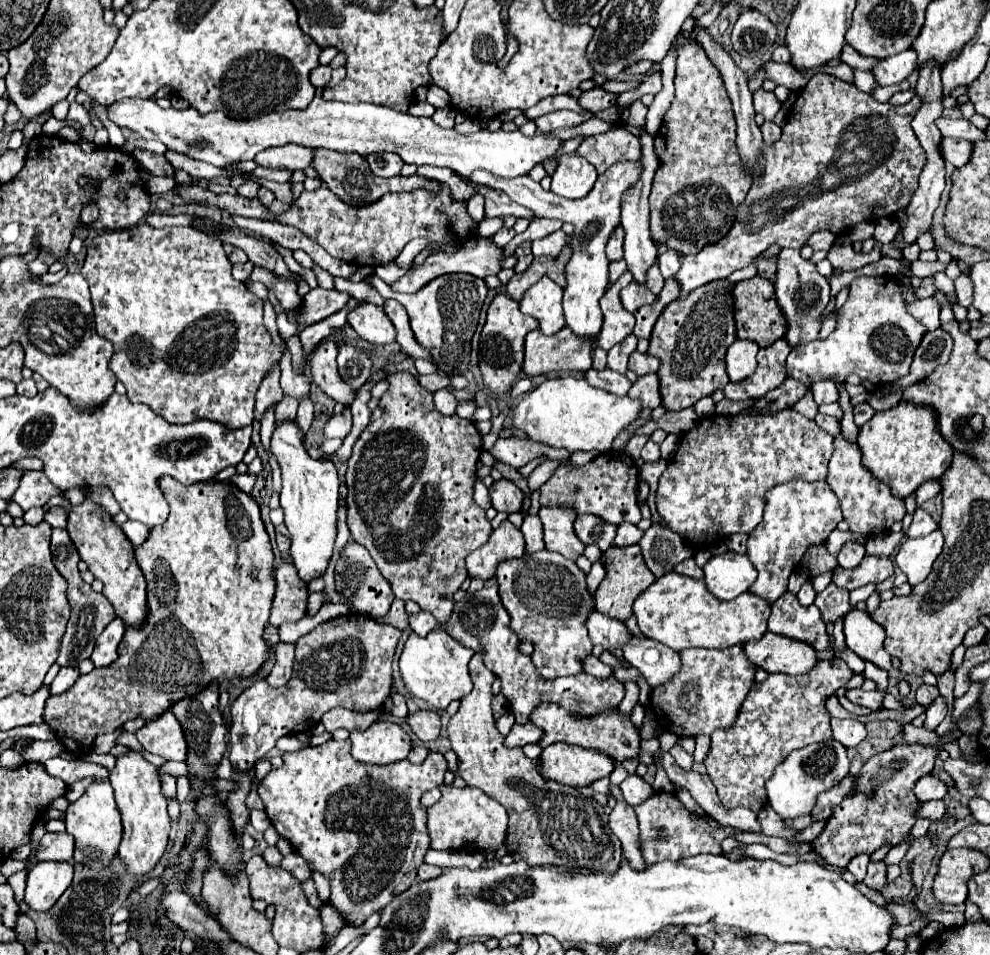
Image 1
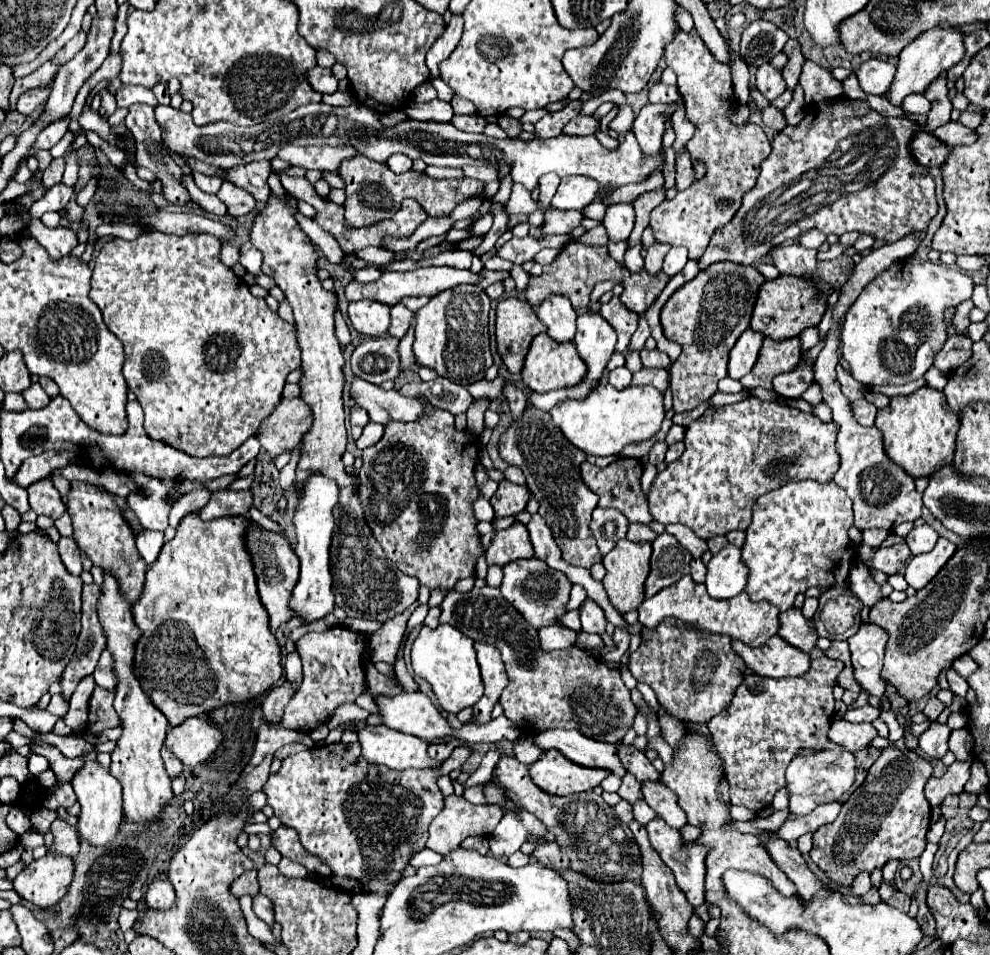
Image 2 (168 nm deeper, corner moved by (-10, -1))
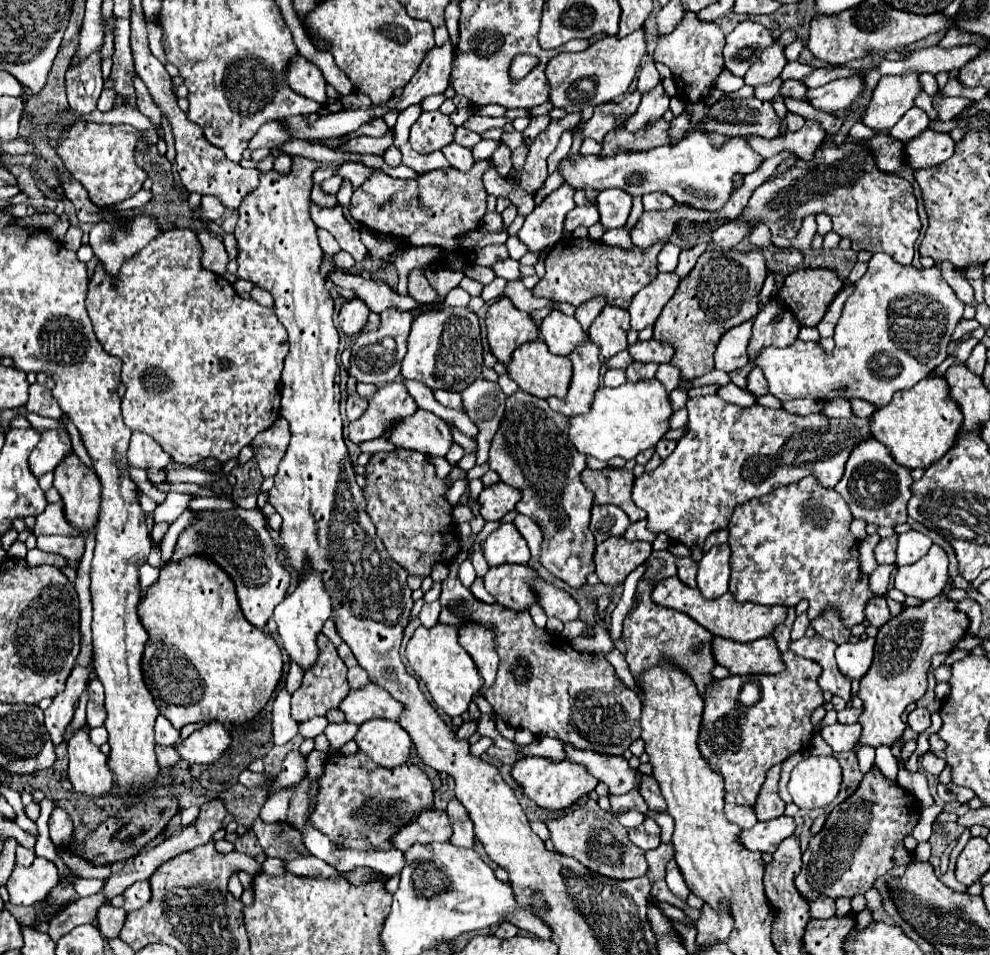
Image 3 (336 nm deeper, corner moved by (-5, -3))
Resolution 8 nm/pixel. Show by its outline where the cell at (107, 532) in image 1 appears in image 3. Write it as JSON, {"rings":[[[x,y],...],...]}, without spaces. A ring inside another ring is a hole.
{"rings":[[[70,453],[54,469],[54,487],[62,495],[66,519],[80,533],[94,533],[100,505],[100,479],[92,467],[86,467],[76,453]]]}

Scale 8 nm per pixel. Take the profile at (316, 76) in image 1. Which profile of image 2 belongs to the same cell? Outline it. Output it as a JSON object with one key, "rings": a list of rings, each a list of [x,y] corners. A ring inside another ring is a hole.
{"rings":[[[313,67],[309,73],[309,83],[315,91],[319,93],[335,93],[337,91],[337,79],[333,77],[331,69],[325,69],[325,67]]]}

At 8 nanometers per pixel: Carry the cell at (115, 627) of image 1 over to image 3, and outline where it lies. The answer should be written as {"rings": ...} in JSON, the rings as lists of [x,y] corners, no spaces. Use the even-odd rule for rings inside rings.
{"rings":[[[98,679],[90,683],[90,699],[88,699],[88,725],[100,727],[106,721],[106,709],[104,709],[104,689]]]}

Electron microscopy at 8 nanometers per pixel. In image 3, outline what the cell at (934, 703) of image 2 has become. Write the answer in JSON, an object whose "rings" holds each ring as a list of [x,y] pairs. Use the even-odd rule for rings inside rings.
{"rings":[[[914,709],[912,713],[908,713],[908,727],[914,729],[916,733],[922,733],[930,727],[930,713],[928,709]]]}

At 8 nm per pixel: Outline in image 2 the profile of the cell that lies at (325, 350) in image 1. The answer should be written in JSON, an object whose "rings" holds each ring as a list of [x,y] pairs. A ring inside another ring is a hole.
{"rings":[[[363,379],[351,381],[351,399],[367,409],[371,421],[389,423],[389,421],[415,421],[421,417],[423,407],[415,397],[403,397],[395,389],[385,391],[379,385],[371,385]]]}

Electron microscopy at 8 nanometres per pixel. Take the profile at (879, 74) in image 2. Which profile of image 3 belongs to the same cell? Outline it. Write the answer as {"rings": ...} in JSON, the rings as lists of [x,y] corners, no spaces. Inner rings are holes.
{"rings":[[[860,77],[832,81],[830,85],[808,89],[804,101],[808,101],[814,109],[836,115],[838,111],[844,111],[850,107],[850,103],[860,97],[860,91],[864,89],[864,81]]]}

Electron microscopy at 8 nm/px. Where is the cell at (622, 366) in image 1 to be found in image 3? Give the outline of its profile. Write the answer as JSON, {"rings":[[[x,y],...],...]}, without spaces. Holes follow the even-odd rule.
{"rings":[[[674,271],[658,273],[658,277],[650,285],[646,285],[646,289],[634,295],[634,301],[628,307],[634,331],[644,329],[648,323],[654,323],[658,319],[662,307],[674,295],[678,283],[680,283],[680,277]]]}

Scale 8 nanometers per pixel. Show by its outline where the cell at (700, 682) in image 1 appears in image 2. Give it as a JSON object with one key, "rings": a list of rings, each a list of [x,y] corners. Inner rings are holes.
{"rings":[[[665,619],[655,631],[643,629],[643,643],[631,655],[629,671],[647,683],[661,707],[683,723],[709,723],[731,705],[735,689],[745,679],[743,659],[733,651],[729,635],[713,635],[687,627],[677,619]]]}

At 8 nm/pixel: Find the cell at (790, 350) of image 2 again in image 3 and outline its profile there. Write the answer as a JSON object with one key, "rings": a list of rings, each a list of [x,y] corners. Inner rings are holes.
{"rings":[[[772,293],[770,301],[760,309],[760,313],[754,319],[752,339],[748,345],[749,363],[741,369],[736,369],[734,373],[730,373],[730,379],[738,387],[746,387],[746,377],[755,366],[756,353],[768,345],[776,345],[776,347],[792,345],[798,339],[798,331],[800,331],[800,323],[792,315],[792,311],[784,303],[776,301]]]}

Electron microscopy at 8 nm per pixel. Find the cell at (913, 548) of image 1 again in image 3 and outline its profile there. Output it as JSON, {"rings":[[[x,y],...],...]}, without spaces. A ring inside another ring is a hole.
{"rings":[[[932,545],[930,551],[920,561],[896,569],[894,587],[908,597],[928,601],[942,593],[946,581],[948,581],[948,557],[938,545]]]}

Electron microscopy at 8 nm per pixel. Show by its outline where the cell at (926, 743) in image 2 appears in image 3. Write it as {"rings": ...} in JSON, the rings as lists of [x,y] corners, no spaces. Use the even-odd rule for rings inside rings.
{"rings":[[[924,753],[920,765],[922,765],[922,771],[938,777],[938,773],[942,773],[942,769],[946,767],[946,761],[940,759],[940,757],[936,757],[936,755],[932,755],[932,753]]]}

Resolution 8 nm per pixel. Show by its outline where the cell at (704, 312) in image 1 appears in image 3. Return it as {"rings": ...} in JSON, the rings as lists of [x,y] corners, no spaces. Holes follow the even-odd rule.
{"rings":[[[708,247],[688,277],[680,281],[654,327],[654,339],[674,347],[672,365],[682,371],[680,389],[686,389],[688,379],[714,369],[714,349],[722,333],[758,315],[758,293],[766,275],[766,259],[760,251],[718,253],[718,249]]]}

